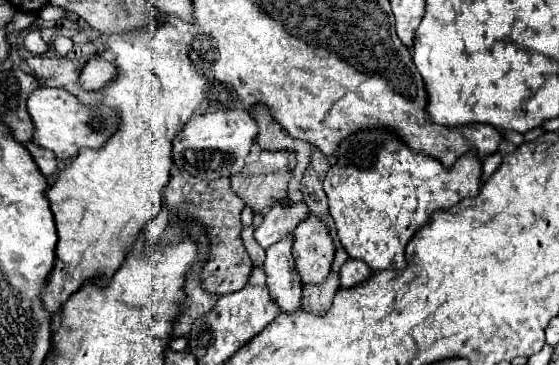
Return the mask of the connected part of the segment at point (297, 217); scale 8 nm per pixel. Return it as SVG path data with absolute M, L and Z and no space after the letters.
M288 200L282 204L274 204L270 208L270 212L266 212L260 228L256 228L254 238L262 248L268 248L284 238L294 240L296 226L300 222L304 222L308 214L310 214L310 210L308 210L306 202Z

